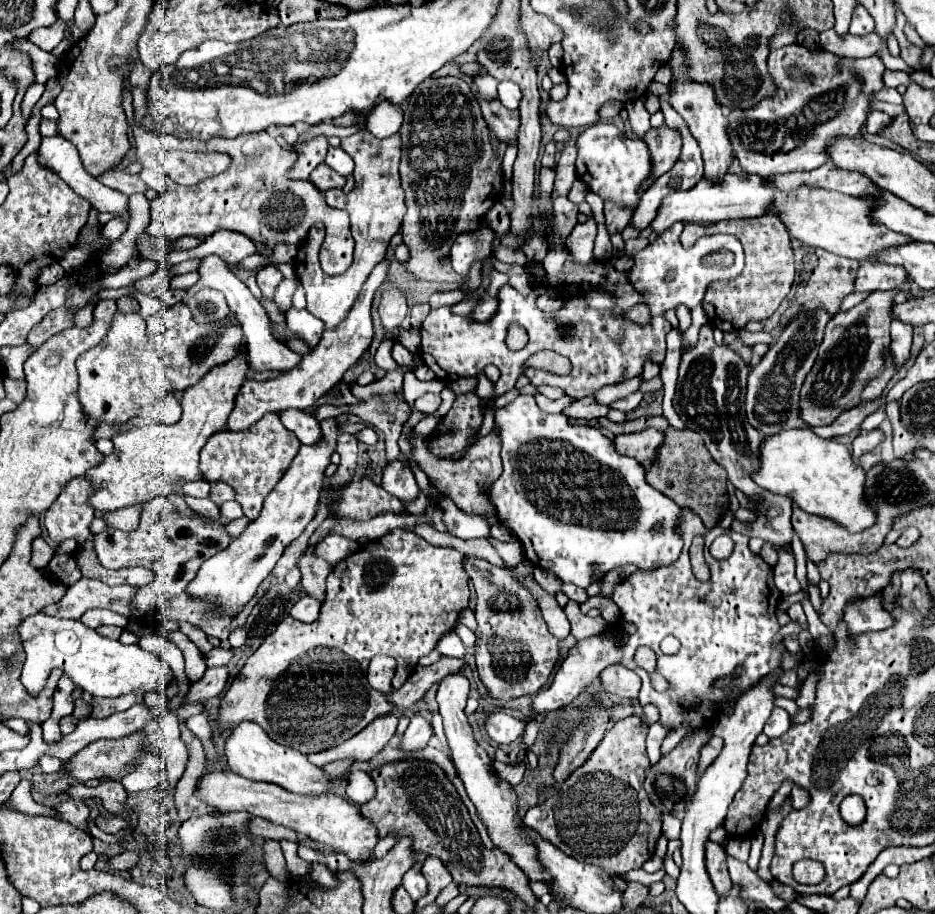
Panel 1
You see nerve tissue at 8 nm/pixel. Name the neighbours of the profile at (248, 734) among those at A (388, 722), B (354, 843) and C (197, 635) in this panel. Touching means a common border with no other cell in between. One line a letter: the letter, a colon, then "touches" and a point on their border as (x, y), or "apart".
A: touches (312, 763)
B: touches (277, 785)
C: apart

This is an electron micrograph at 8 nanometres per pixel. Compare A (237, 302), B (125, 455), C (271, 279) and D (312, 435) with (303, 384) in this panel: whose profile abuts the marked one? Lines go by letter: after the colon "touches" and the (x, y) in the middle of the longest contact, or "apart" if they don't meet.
A: touches (296, 365)
B: touches (234, 403)
C: apart
D: touches (295, 409)

